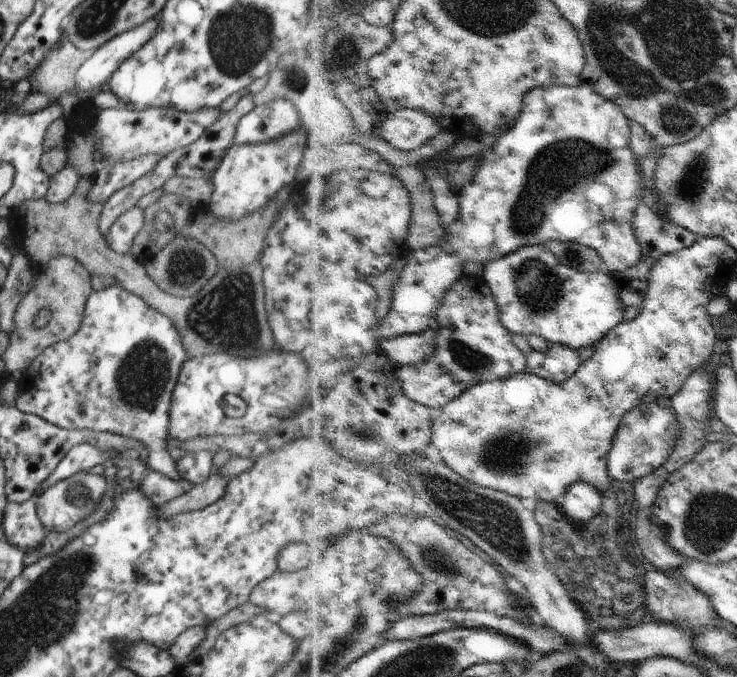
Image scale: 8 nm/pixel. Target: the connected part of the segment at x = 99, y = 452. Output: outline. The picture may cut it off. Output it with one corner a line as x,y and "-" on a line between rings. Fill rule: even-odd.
88,443
73,446
58,466
37,486
34,498
40,496
54,483
70,478
76,473
86,472
96,464
109,464
113,462
113,458
114,455
111,455
107,449
100,449

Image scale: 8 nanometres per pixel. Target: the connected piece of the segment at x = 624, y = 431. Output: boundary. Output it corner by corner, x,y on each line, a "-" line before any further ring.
644,403
630,411
618,431
609,456
609,472
619,481
644,478
660,468
673,455
681,439
681,422
674,407
662,408
657,403

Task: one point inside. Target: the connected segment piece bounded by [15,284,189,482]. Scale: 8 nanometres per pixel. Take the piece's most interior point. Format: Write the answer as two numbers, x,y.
116,373

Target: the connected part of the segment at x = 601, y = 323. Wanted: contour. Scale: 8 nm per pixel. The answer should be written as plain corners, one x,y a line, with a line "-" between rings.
547,245
525,246
518,252
488,263
485,266
484,278
497,296
503,323
514,335
535,334
552,344
564,343
581,349
585,346
596,346
607,334
625,321
627,309
621,299
622,290
618,285
618,276
608,274
608,270
591,273
562,264
556,253

